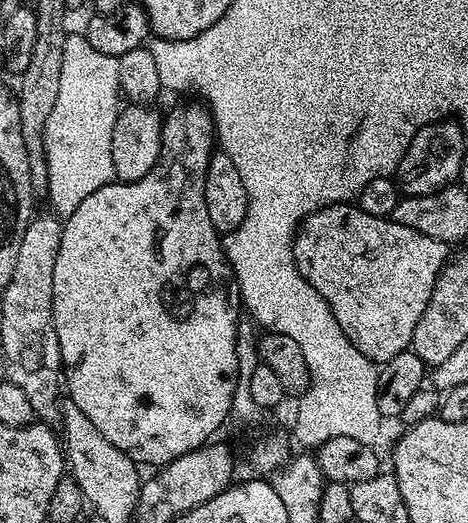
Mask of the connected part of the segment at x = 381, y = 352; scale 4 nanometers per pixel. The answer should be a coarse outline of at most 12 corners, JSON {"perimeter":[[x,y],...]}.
{"perimeter":[[317,209],[300,275],[356,351],[410,349],[451,246],[368,215]]}

